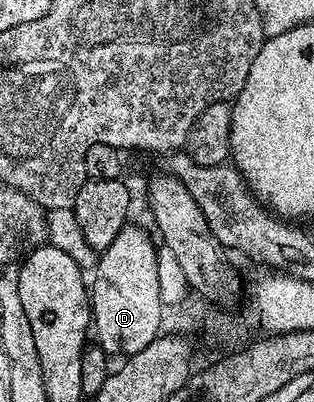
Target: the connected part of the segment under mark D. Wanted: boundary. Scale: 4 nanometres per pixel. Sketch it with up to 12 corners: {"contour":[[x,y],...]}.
{"contour":[[123,228],[100,255],[89,295],[109,356],[162,331],[159,250]]}

